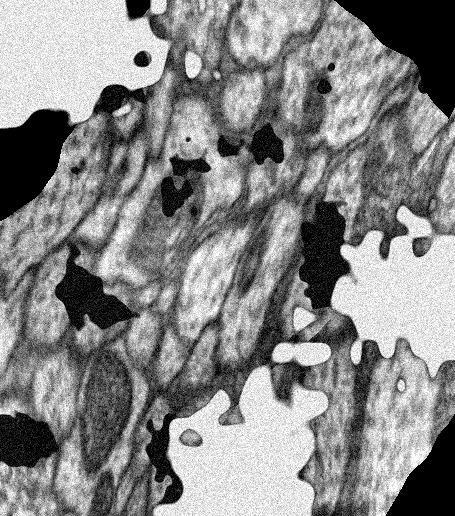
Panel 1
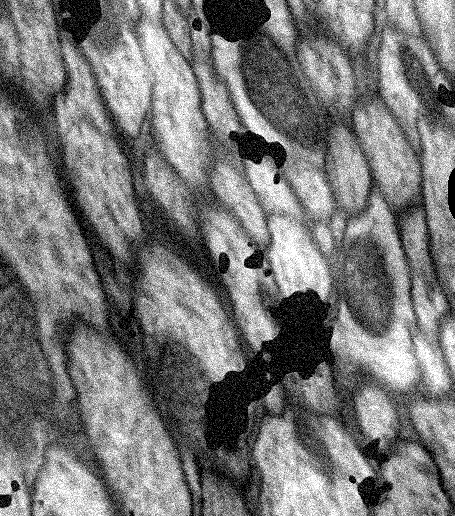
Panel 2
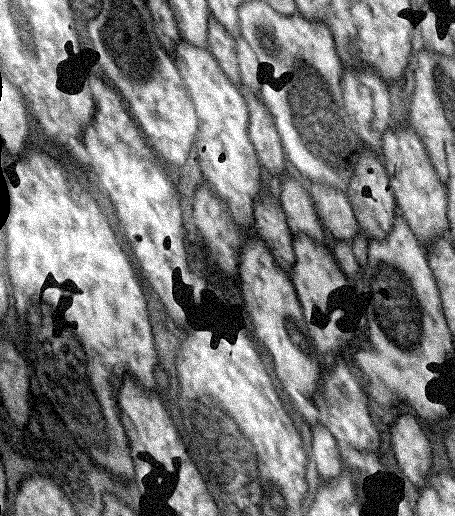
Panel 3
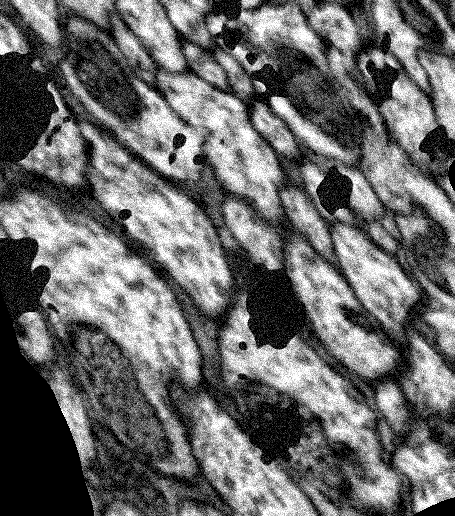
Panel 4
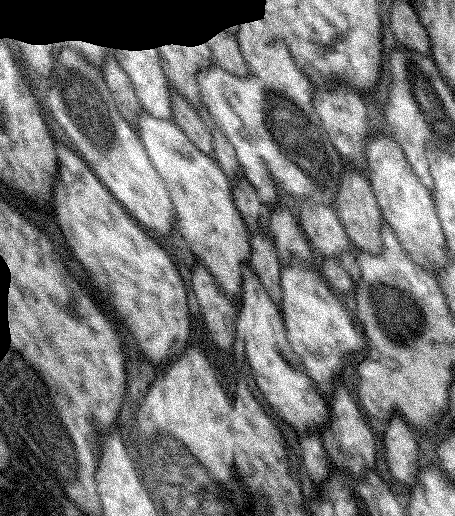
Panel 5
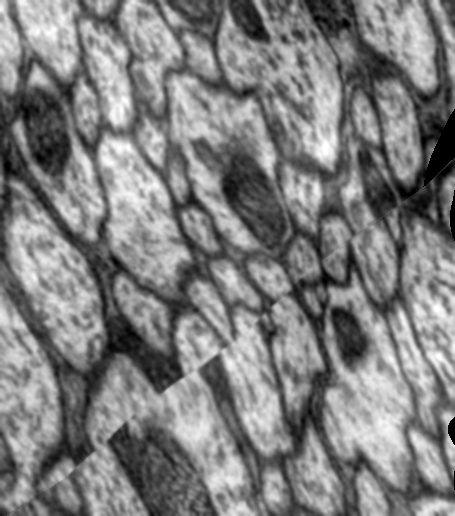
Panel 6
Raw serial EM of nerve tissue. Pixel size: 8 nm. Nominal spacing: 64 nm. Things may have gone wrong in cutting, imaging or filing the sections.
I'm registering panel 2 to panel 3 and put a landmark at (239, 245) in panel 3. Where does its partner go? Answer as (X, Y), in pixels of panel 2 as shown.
(199, 217)

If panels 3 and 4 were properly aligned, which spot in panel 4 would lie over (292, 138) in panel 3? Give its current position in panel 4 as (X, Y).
(294, 115)

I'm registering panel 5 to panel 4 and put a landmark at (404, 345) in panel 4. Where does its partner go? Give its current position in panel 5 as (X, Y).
(328, 392)

